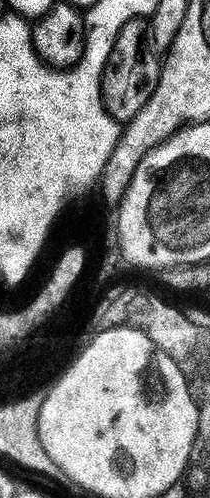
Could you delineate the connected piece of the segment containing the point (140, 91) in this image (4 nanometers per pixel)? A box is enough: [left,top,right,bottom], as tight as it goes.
[103,19,161,124]

